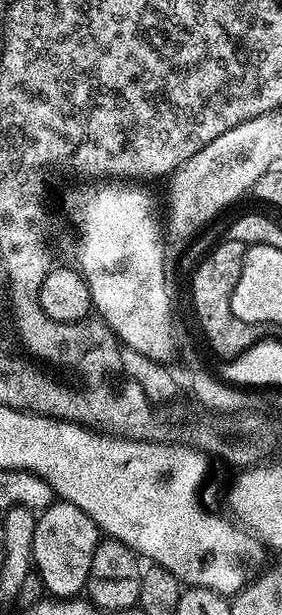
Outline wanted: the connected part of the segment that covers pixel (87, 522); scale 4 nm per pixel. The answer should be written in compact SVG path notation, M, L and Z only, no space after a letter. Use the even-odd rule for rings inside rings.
M53 500L47 509L37 516L34 527L34 543L32 544L32 564L35 576L40 578L45 590L56 599L72 599L85 592L88 577L91 575L91 561L95 549L102 542L102 534L94 519L82 507L74 507L69 501Z

